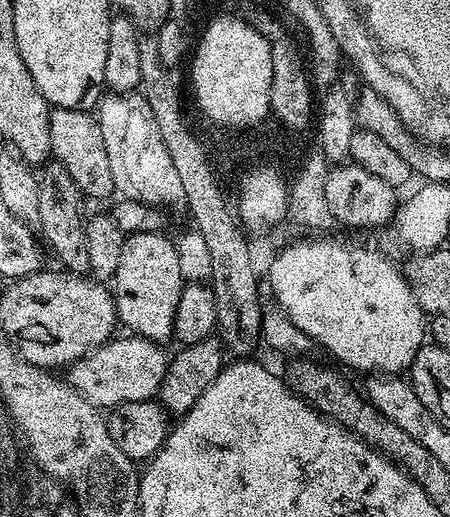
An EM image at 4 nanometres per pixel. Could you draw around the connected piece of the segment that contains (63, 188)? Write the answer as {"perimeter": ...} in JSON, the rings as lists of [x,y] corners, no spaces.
{"perimeter":[[[51,160],[41,170],[38,177],[38,198],[40,199],[40,215],[36,222],[42,228],[41,240],[50,244],[52,252],[58,256],[63,270],[79,275],[90,273],[88,263],[88,243],[86,242],[86,221],[82,217],[82,201],[84,194],[76,187],[72,175],[64,171],[61,163]]]}

